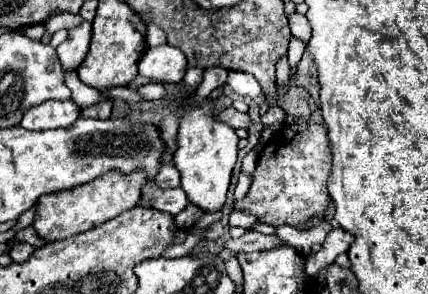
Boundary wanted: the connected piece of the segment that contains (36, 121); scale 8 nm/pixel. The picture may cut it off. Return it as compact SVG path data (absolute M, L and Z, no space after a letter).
M72 98L48 100L28 110L20 126L26 130L54 130L54 128L68 128L76 118L80 118L80 108Z

